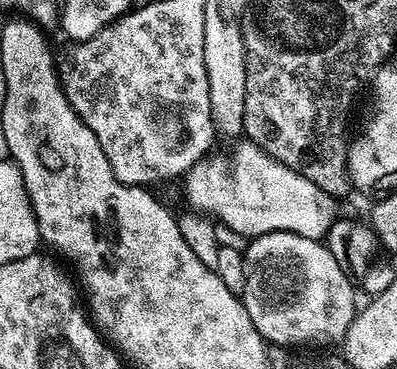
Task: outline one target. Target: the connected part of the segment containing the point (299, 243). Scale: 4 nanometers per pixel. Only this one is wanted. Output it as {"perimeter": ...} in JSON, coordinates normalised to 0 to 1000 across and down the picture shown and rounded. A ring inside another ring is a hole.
{"perimeter":[[[678,629],[617,664],[620,751],[605,797],[635,883],[680,938],[761,949],[768,932],[849,935],[892,867],[897,770],[811,650]]]}

